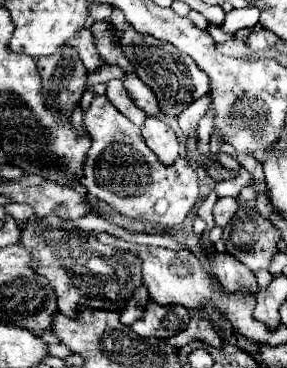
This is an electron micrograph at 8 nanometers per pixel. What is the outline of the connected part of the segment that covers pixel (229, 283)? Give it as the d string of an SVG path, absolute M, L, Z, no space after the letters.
M215 250L215 256L213 258L205 256L205 260L209 264L211 274L223 284L225 290L235 292L241 288L251 288L253 294L259 292L253 272L249 268L245 268L239 260L235 260L231 254Z

